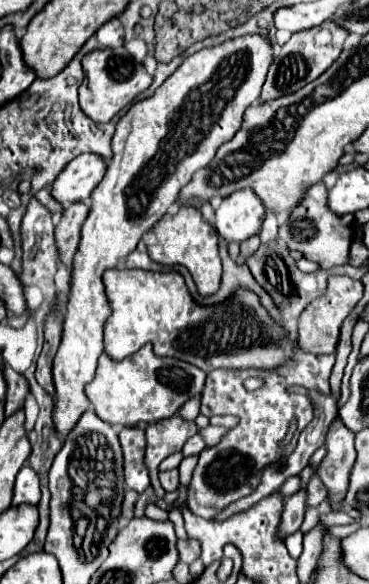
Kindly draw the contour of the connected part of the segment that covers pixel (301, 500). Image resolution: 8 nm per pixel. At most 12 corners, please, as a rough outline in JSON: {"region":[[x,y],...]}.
{"region":[[306,490],[290,496],[284,504],[276,532],[286,540],[300,528],[306,510]]}

